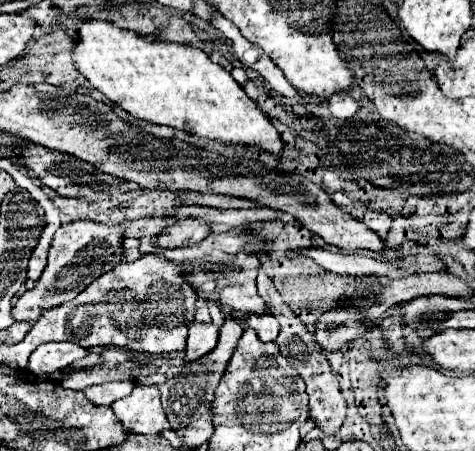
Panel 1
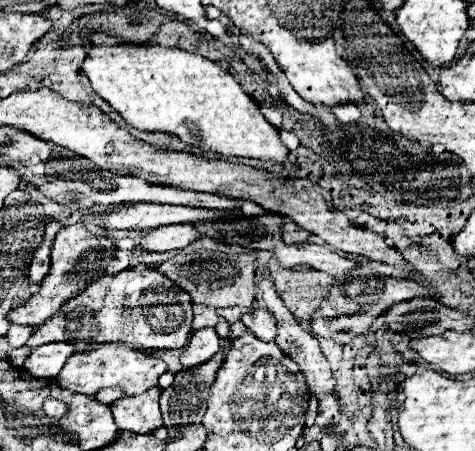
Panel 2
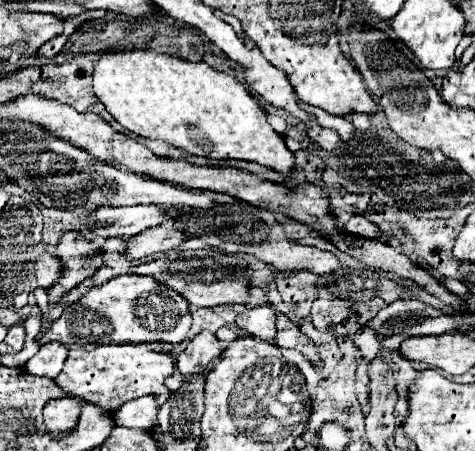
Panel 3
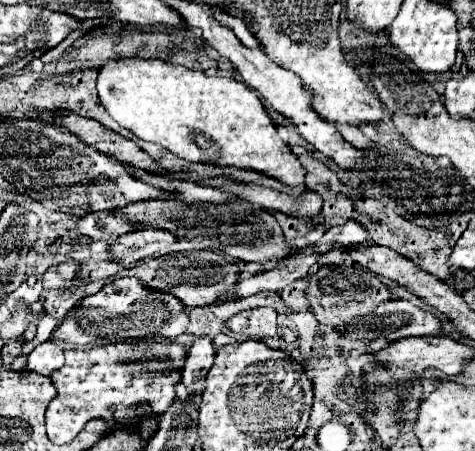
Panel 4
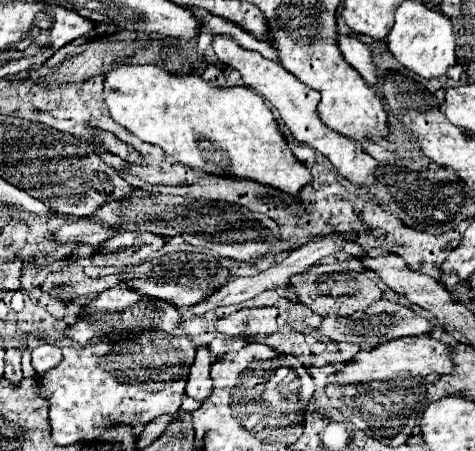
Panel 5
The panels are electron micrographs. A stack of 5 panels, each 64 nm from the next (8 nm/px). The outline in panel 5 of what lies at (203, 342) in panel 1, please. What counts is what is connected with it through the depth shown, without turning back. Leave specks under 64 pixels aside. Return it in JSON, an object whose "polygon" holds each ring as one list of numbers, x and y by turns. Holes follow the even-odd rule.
{"polygon":[[200,346,196,352,196,364,190,368,186,394,198,402,204,402,212,394,212,378,210,378,212,356,206,346]]}

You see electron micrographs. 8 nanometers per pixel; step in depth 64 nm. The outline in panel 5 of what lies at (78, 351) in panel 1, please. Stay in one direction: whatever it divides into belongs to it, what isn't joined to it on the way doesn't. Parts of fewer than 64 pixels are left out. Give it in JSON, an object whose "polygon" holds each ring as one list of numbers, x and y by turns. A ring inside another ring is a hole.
{"polygon":[[40,344,32,350,32,366,38,374,48,372,48,368,54,368,54,364,60,362,60,348,52,344]]}

